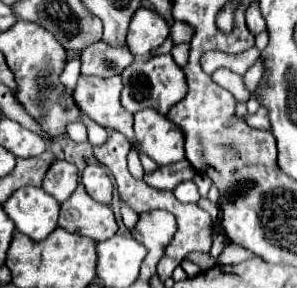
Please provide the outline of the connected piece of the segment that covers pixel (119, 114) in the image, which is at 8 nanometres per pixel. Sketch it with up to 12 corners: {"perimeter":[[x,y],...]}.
{"perimeter":[[121,76],[79,78],[75,104],[133,142],[133,116],[119,102]]}

